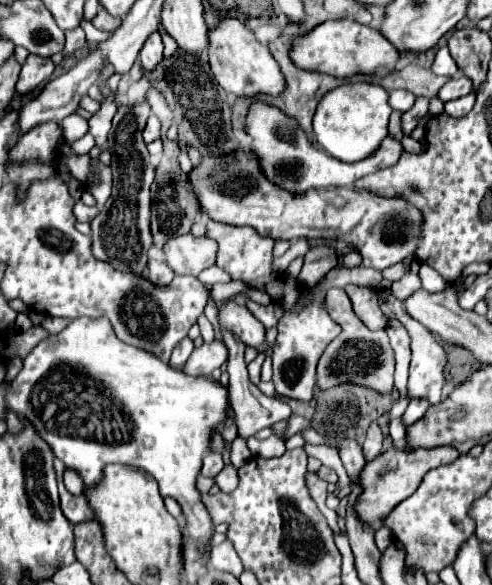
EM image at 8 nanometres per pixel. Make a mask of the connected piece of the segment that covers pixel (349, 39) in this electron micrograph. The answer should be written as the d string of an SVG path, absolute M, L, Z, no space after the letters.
M329 20L319 24L305 36L293 42L293 62L303 70L317 70L337 78L349 78L351 74L371 74L381 66L395 66L401 60L399 50L381 34L381 30L357 24L353 20Z

